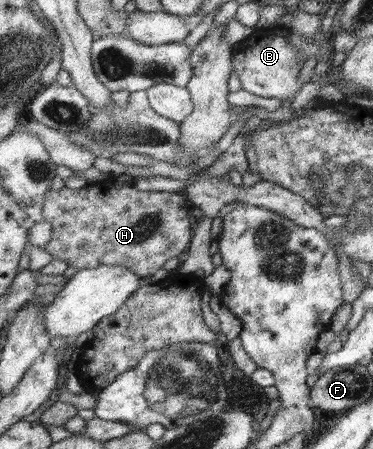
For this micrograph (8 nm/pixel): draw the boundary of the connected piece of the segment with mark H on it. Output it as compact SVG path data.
M121 182L93 183L80 189L58 185L46 193L46 200L40 210L40 218L52 226L51 240L43 249L54 260L63 260L78 270L112 264L131 268L138 277L152 277L170 258L182 258L190 247L195 221L191 210L192 204L181 192L142 191L133 184L125 185Z

